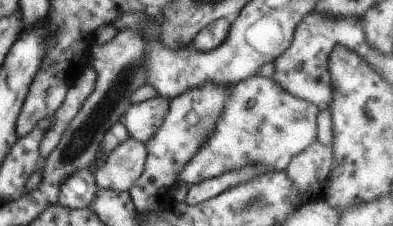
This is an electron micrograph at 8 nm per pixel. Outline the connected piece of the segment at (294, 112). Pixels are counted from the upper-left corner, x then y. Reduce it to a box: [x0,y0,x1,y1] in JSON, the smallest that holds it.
[178,74,318,186]

